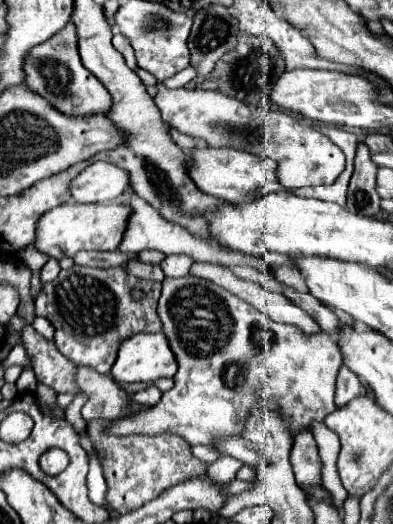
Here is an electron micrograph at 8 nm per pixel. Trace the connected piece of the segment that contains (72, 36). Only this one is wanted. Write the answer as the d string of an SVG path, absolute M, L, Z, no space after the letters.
M68 22L52 40L32 48L28 54L28 62L24 62L26 72L26 86L46 98L58 112L74 118L94 116L94 114L108 114L112 106L112 96L108 90L80 64L80 56L76 52L76 28Z

